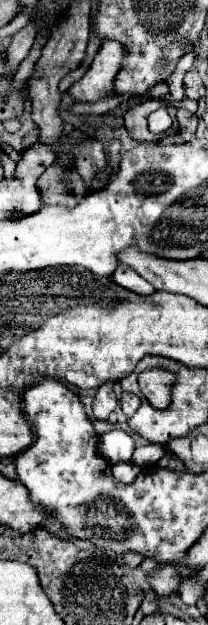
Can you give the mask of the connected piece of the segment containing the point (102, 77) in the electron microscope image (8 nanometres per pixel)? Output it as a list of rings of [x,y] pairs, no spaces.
[[[105,39],[89,71],[81,81],[77,81],[69,89],[69,95],[75,101],[83,101],[83,103],[97,103],[101,99],[113,97],[115,79],[123,59],[125,59],[125,47],[115,39]]]

